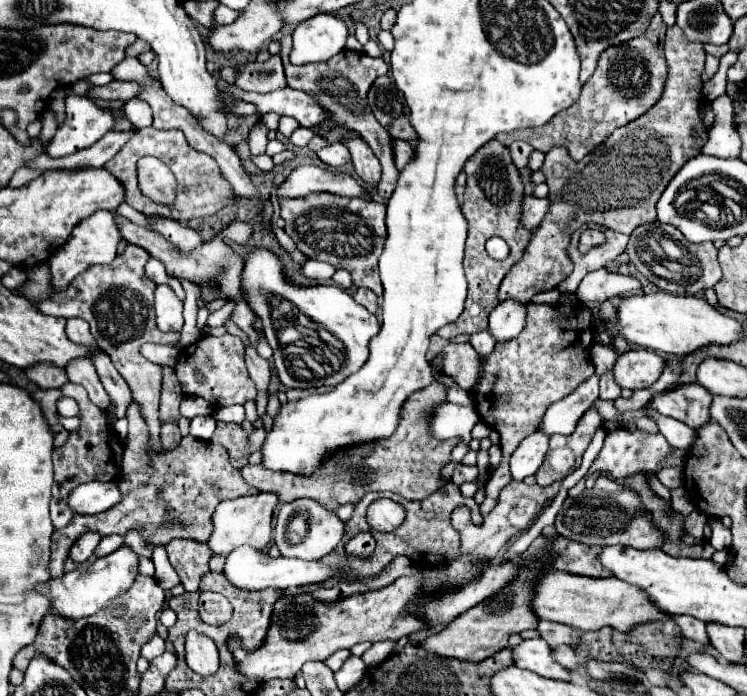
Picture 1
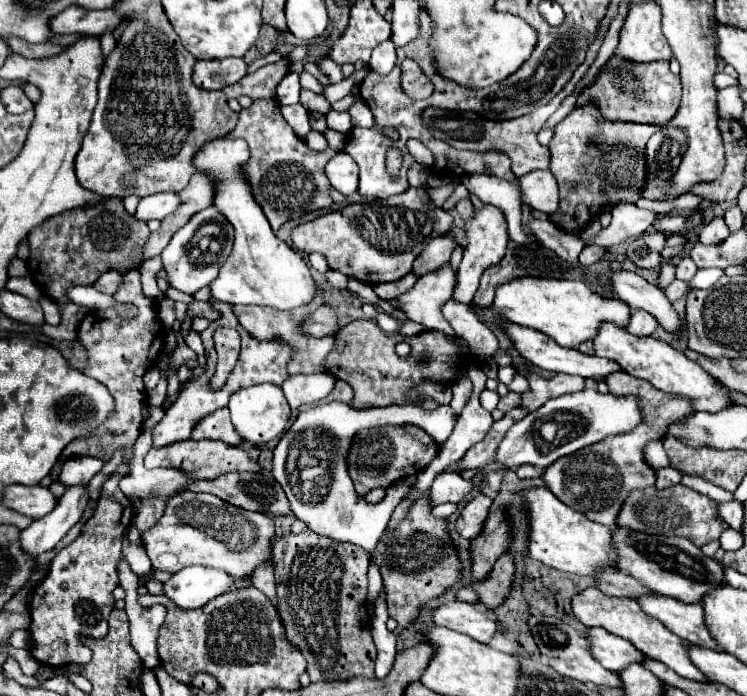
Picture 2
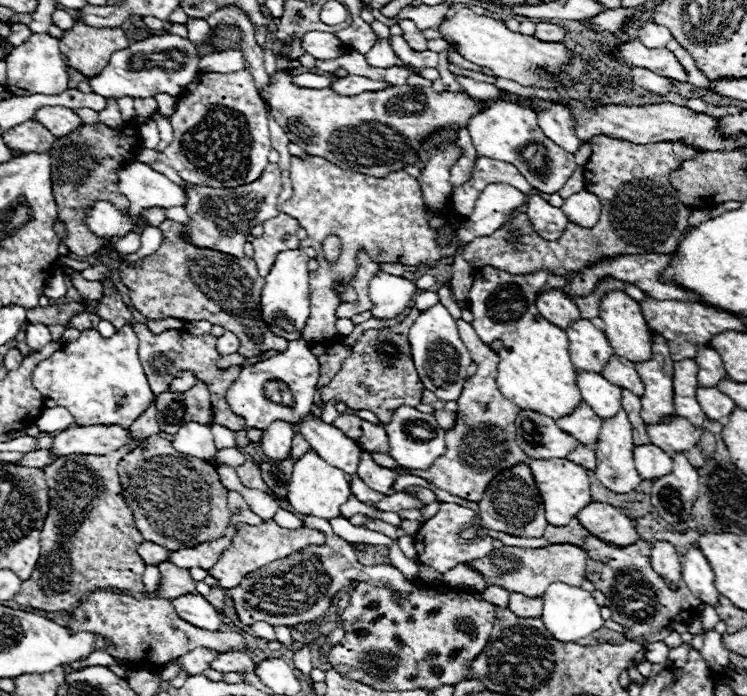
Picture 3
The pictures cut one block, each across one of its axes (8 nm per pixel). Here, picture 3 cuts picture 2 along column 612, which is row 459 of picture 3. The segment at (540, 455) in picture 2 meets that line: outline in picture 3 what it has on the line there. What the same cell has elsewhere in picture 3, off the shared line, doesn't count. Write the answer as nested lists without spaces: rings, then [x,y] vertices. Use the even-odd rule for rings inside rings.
[[[400,406],[394,410],[392,420],[386,424],[388,432],[388,444],[390,444],[390,456],[406,468],[424,470],[430,468],[432,462],[444,454],[444,430],[438,426],[434,414],[418,412],[414,406]],[[426,422],[436,434],[430,440],[418,440],[406,432],[406,426]]]

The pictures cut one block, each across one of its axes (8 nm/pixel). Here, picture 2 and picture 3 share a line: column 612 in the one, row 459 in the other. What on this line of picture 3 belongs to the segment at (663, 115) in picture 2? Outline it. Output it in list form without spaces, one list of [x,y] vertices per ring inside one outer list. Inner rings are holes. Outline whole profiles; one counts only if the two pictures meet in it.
[[[110,452],[106,456],[60,456],[42,470],[48,480],[50,510],[40,536],[42,556],[38,560],[38,568],[34,570],[34,604],[24,606],[48,612],[60,612],[60,610],[70,612],[72,608],[78,606],[78,602],[86,596],[86,592],[92,592],[96,588],[146,592],[142,584],[142,572],[146,564],[136,554],[136,546],[144,538],[136,530],[132,514],[122,498],[122,484],[116,472],[116,452]]]

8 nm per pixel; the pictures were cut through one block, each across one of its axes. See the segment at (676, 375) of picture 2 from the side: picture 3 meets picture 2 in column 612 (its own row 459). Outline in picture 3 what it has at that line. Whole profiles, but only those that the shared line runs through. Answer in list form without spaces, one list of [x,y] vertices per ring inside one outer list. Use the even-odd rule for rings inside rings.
[[[302,420],[298,432],[304,434],[312,450],[328,460],[328,464],[342,468],[346,474],[356,474],[362,450],[352,438],[342,434],[342,430],[322,420]]]

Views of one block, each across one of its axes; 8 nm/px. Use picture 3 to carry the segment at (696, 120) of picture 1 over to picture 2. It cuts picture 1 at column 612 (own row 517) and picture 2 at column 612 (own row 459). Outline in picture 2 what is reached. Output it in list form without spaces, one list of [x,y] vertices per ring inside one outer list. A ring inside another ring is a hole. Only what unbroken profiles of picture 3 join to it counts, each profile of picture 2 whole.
[[[588,102],[574,106],[572,112],[556,126],[556,134],[550,140],[550,172],[560,186],[560,210],[550,216],[562,230],[578,234],[604,206],[606,200],[624,198],[628,202],[638,200],[638,188],[644,180],[642,152],[650,136],[658,126],[634,124],[634,122],[608,122],[602,118],[598,106]],[[572,188],[578,188],[572,192]],[[602,190],[606,196],[602,196]]]

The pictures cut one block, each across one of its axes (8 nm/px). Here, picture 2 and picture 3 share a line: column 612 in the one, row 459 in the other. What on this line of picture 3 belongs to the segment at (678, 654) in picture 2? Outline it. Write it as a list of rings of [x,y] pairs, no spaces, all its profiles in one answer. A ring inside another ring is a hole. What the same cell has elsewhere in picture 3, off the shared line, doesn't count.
[[[618,412],[614,418],[608,418],[604,420],[602,424],[602,430],[600,430],[600,438],[594,446],[594,452],[596,452],[596,458],[598,458],[598,464],[596,464],[596,478],[612,492],[616,494],[628,494],[628,492],[634,492],[642,478],[638,476],[636,472],[636,466],[634,466],[634,440],[632,440],[632,424],[626,416],[626,412]]]

